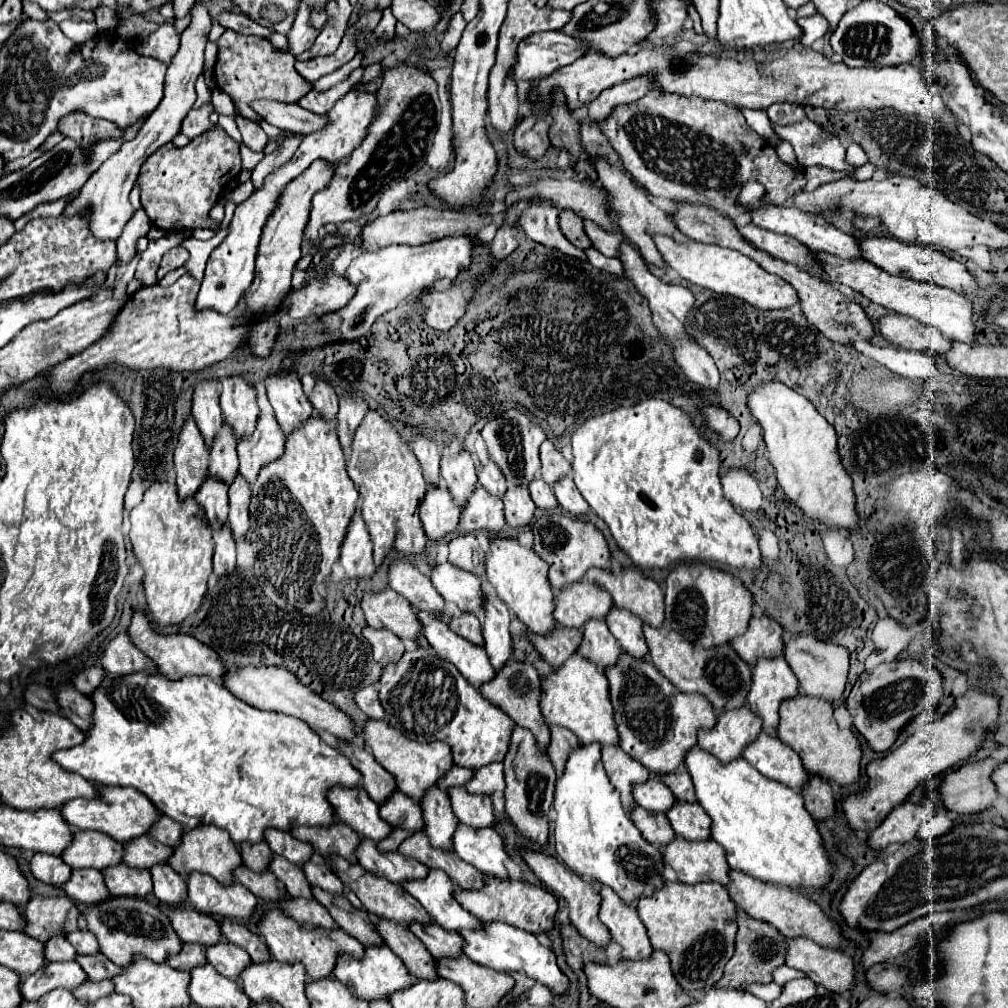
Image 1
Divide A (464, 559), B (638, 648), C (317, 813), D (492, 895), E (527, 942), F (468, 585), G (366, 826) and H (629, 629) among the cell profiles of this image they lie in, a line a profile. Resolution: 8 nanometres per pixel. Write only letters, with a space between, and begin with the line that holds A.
A
B H
C
D
E
F
G

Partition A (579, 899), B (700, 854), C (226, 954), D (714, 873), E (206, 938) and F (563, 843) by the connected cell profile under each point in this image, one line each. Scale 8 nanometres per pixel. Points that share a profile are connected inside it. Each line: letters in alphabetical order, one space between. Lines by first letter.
A
B D
C
E
F

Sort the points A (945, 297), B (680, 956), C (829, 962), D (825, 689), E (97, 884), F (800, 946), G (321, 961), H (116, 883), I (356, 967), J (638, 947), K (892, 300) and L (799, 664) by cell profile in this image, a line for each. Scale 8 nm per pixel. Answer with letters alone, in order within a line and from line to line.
A K
B
C F
D L
E
G
H
I
J

